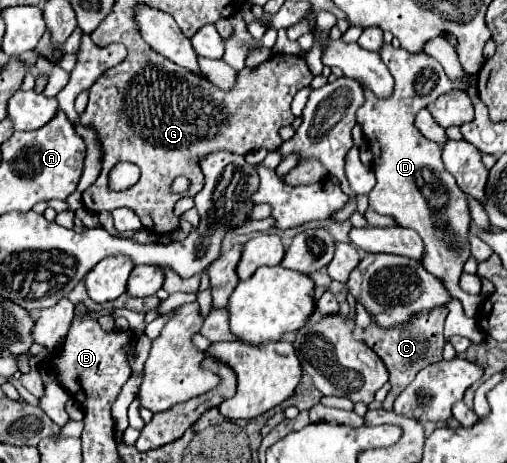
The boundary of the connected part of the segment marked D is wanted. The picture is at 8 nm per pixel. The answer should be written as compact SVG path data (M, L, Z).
M384 43L380 55L396 81L394 93L390 99L378 101L376 97L372 97L372 93L366 91L366 101L356 113L358 123L362 125L368 145L374 153L372 165L376 173L376 187L368 195L370 207L380 215L392 215L398 225L410 227L420 233L424 241L424 269L442 279L448 293L462 301L468 317L478 317L482 297L472 297L458 287L462 267L470 257L470 213L466 205L466 195L456 185L456 179L446 171L440 159L440 145L428 141L414 127L416 113L436 101L438 95L456 87L466 89L470 85L451 81L446 77L442 65L426 53L408 53L402 47L394 49L390 43Z

